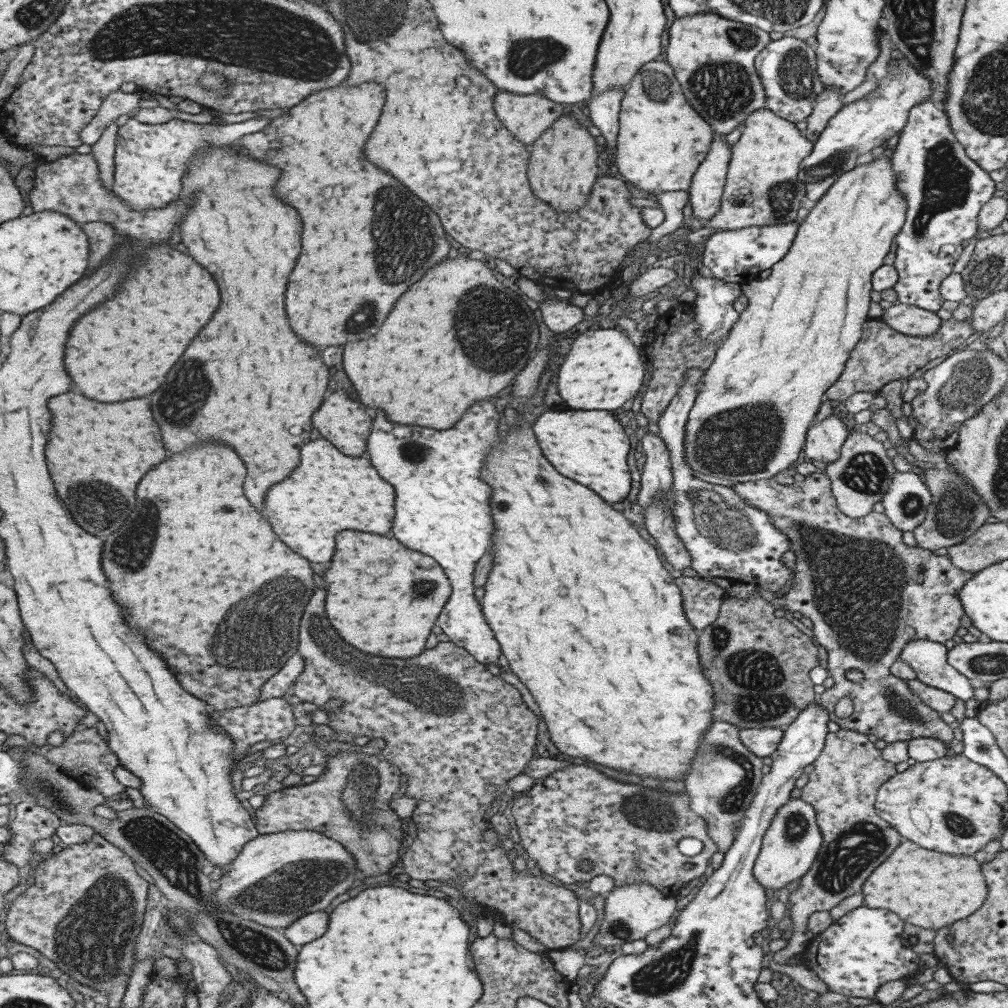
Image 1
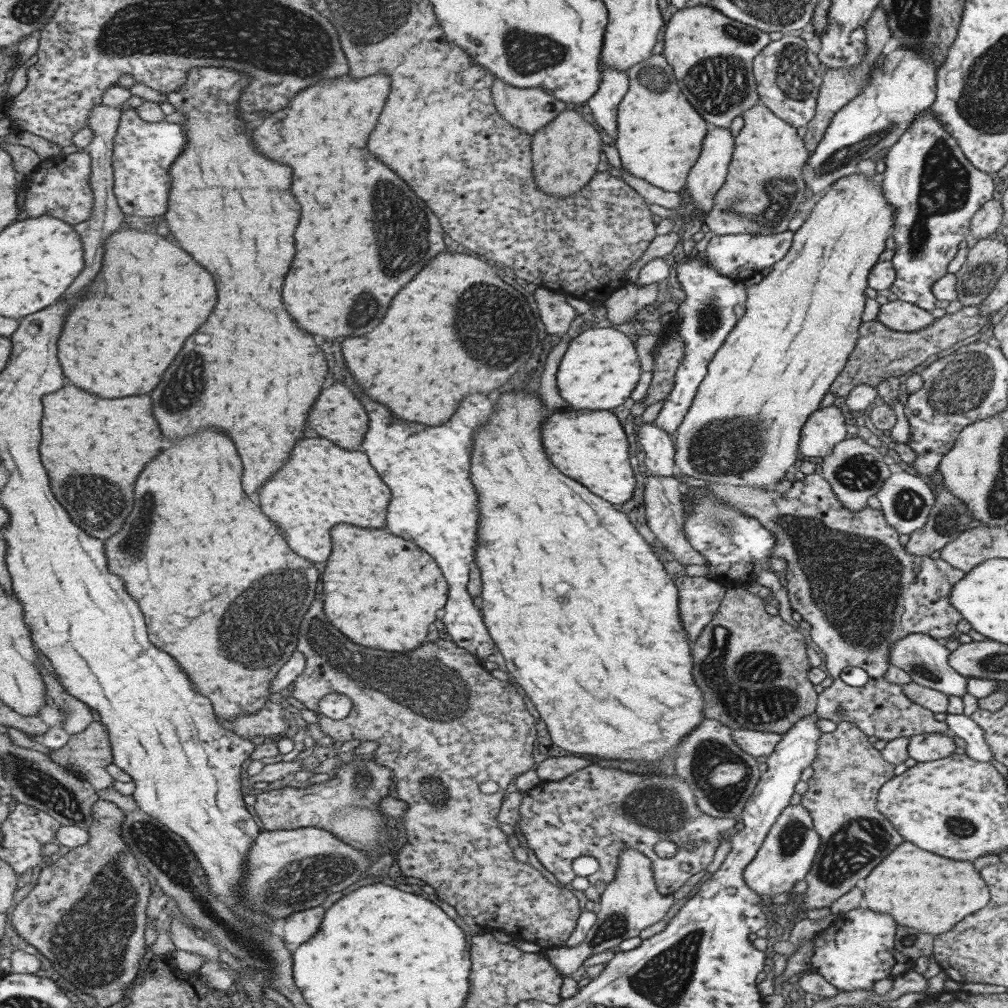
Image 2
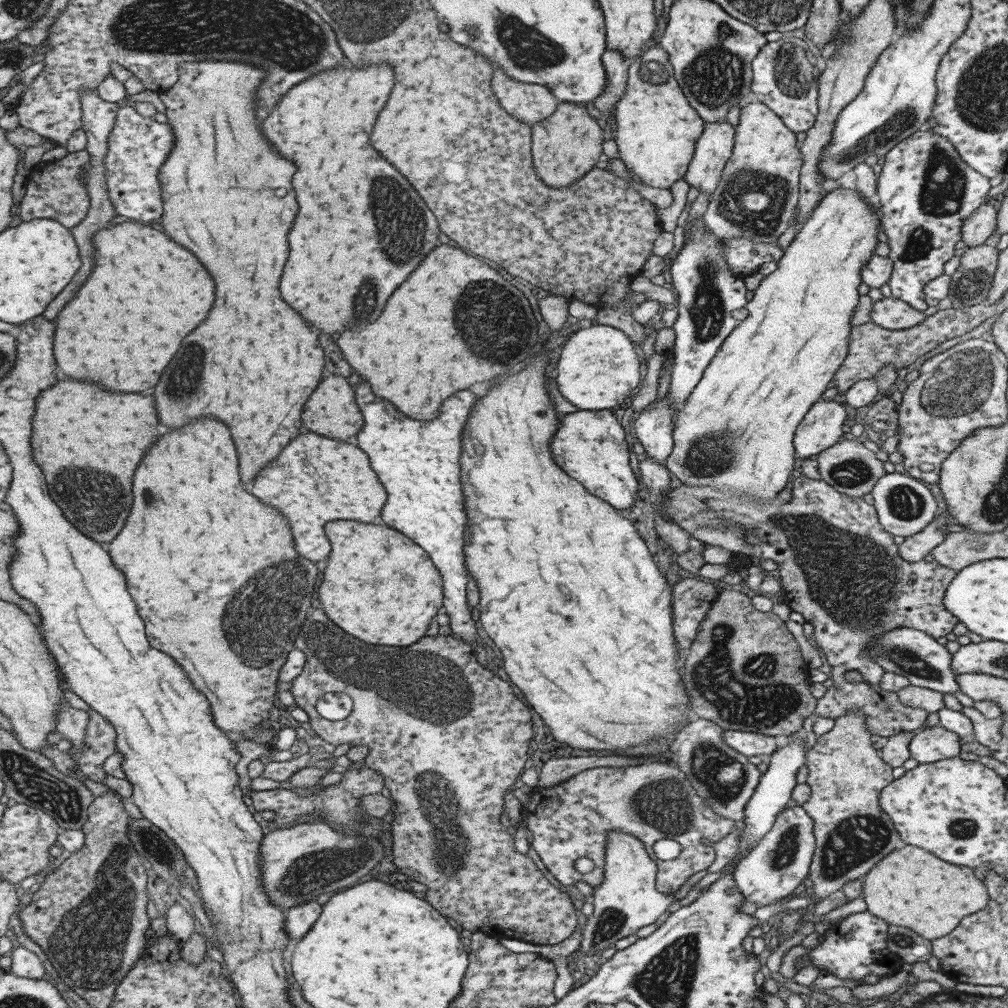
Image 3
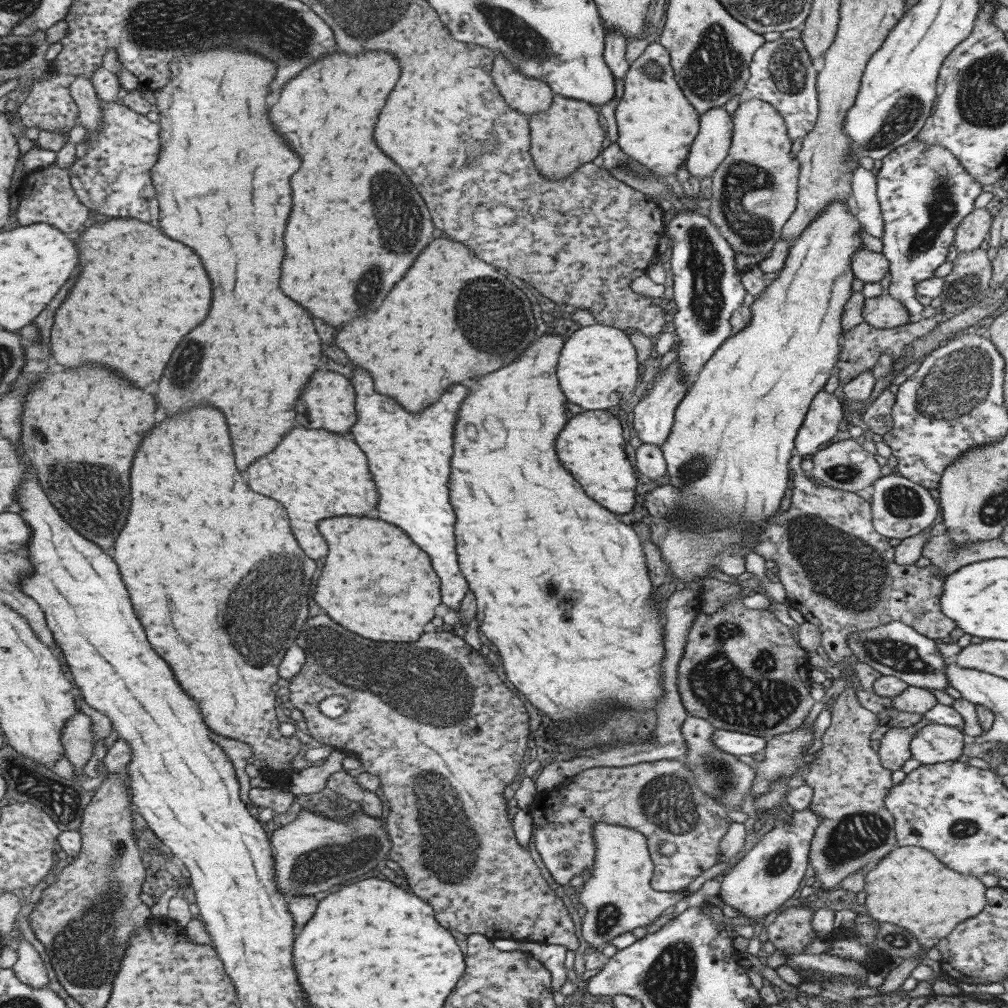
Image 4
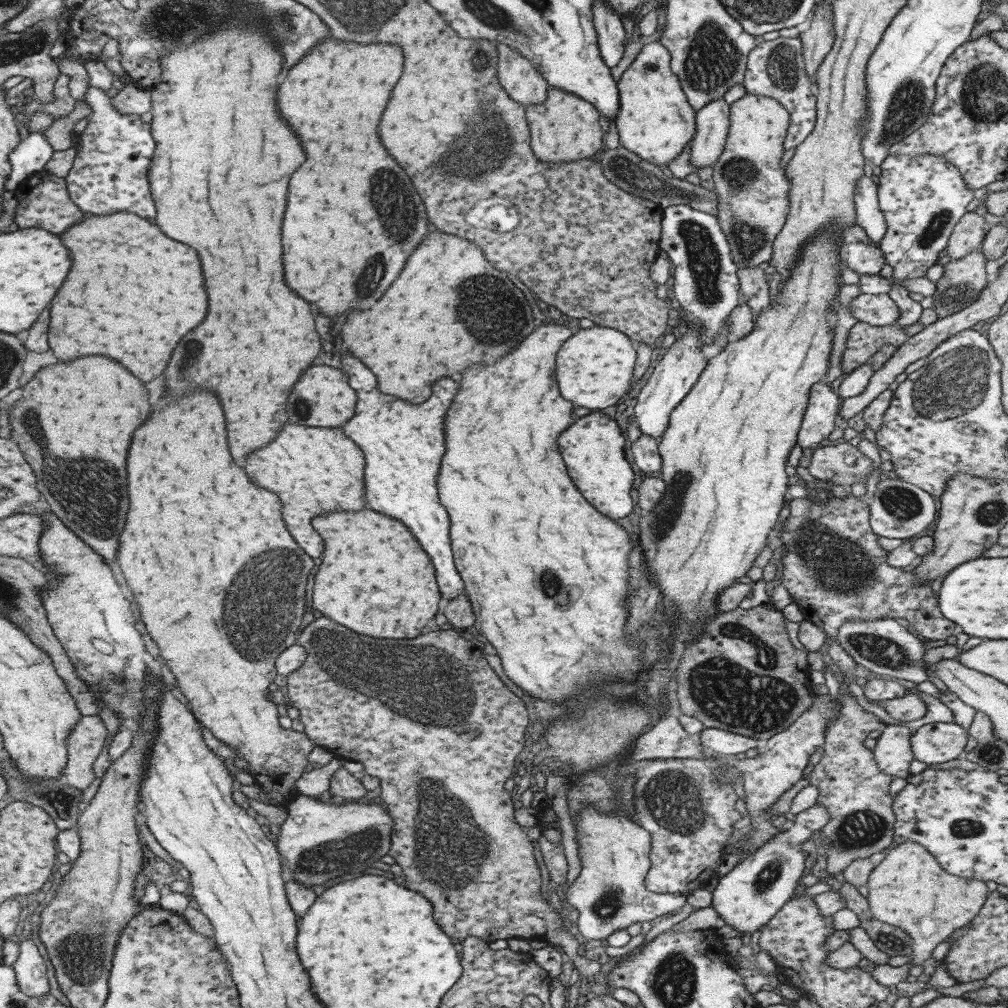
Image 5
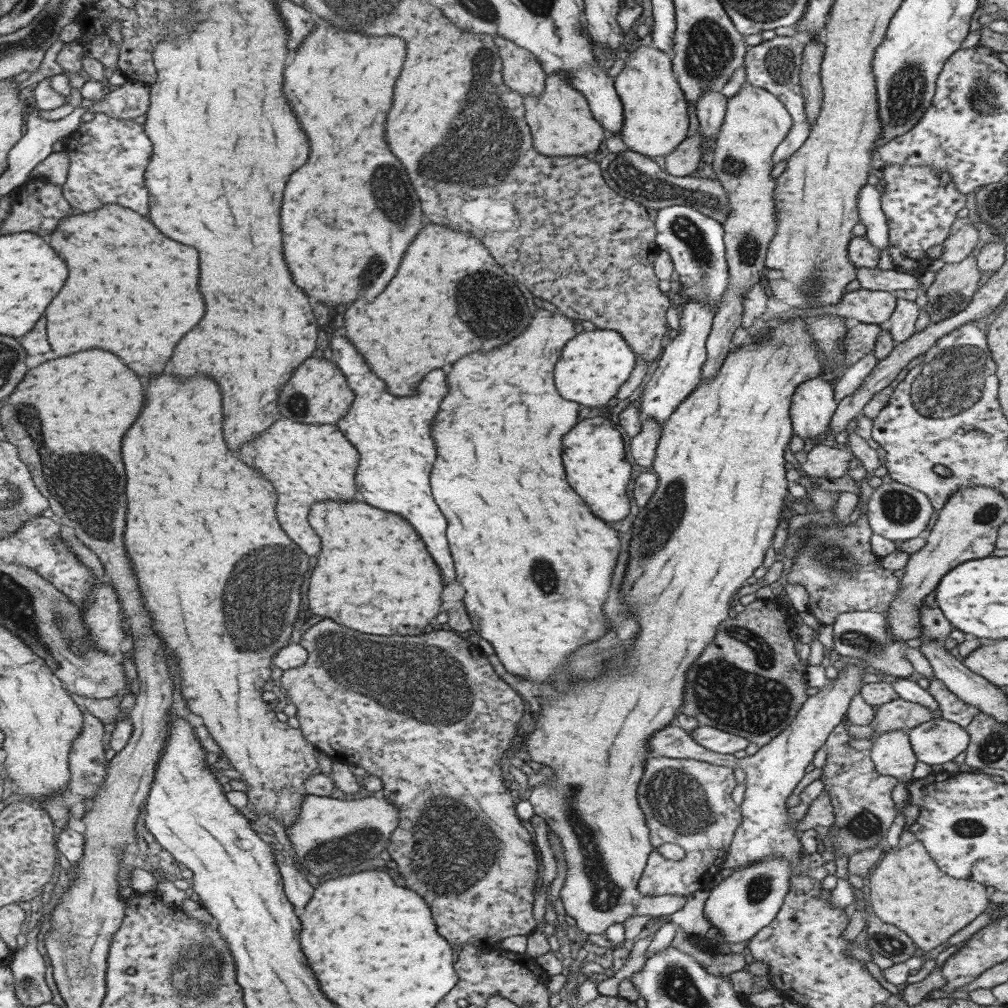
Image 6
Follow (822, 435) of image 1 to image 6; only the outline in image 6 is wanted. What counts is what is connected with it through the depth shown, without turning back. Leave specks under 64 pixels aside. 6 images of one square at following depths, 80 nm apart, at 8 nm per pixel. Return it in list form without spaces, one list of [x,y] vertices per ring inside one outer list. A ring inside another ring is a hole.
[[[822,376],[800,382],[790,400],[792,432],[802,440],[815,439],[817,434],[827,432],[831,415],[838,402],[833,398],[828,380]]]

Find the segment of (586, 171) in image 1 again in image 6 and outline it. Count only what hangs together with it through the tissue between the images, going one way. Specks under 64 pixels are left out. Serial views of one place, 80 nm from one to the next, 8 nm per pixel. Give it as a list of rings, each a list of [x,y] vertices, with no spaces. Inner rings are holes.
[[[553,73],[546,76],[543,90],[536,97],[523,97],[524,119],[533,136],[533,148],[539,154],[548,157],[580,157],[601,148],[608,134],[602,126],[592,117],[585,98],[575,90],[566,79],[565,73]]]

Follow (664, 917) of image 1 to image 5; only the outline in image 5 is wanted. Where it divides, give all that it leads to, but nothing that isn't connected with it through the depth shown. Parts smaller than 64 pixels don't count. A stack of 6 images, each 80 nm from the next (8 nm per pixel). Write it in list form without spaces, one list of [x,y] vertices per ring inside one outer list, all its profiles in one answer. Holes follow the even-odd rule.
[[[617,778],[615,780],[615,790],[617,790],[617,803],[620,804],[615,810],[612,815],[609,813],[602,813],[601,811],[598,811],[597,809],[594,809],[591,805],[588,807],[585,807],[584,809],[581,809],[578,812],[578,819],[572,824],[572,827],[575,830],[575,842],[577,845],[577,857],[579,857],[579,864],[581,865],[581,870],[579,870],[578,876],[575,878],[573,882],[571,882],[565,892],[565,901],[568,904],[571,904],[571,906],[577,910],[577,930],[584,936],[584,938],[588,940],[603,940],[606,938],[606,936],[609,936],[613,930],[617,929],[623,929],[627,928],[630,924],[636,923],[636,922],[654,922],[657,919],[663,918],[666,914],[673,914],[673,912],[677,912],[683,904],[686,902],[685,895],[683,894],[673,894],[673,895],[657,895],[653,892],[648,892],[645,890],[645,887],[643,886],[644,878],[647,875],[647,872],[650,868],[650,861],[649,861],[649,855],[650,855],[650,834],[641,826],[639,826],[637,823],[634,823],[630,819],[630,812],[633,810],[633,805],[631,802],[631,784],[633,784],[633,778]]]

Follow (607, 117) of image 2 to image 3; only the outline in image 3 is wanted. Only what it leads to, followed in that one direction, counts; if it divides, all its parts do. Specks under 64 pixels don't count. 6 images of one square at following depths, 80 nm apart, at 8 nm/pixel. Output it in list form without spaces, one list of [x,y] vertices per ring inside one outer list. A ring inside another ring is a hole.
[[[605,49],[601,60],[606,74],[606,87],[603,94],[592,101],[605,117],[606,122],[609,110],[613,112],[615,103],[621,98],[625,90],[628,66],[631,61],[624,59],[624,56],[616,50]]]

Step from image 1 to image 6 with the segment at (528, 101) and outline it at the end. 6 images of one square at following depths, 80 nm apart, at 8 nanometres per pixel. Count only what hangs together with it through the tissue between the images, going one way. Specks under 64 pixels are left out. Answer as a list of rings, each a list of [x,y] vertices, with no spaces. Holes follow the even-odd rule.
[[[492,37],[497,47],[502,69],[502,81],[509,89],[523,97],[536,97],[542,90],[546,74],[537,59],[528,50],[514,42]]]

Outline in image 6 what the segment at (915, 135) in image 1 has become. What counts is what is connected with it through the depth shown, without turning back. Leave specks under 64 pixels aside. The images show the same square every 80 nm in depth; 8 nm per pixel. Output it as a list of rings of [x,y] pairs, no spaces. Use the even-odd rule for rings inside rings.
[[[878,164],[877,167],[885,182],[880,194],[880,207],[888,228],[885,250],[895,271],[918,276],[931,261],[925,251],[943,244],[951,223],[956,219],[955,213],[965,206],[965,194],[955,190],[946,170],[935,170],[933,166]],[[895,297],[895,310],[885,325],[895,344],[907,340],[914,333],[914,323],[920,310],[915,303]]]

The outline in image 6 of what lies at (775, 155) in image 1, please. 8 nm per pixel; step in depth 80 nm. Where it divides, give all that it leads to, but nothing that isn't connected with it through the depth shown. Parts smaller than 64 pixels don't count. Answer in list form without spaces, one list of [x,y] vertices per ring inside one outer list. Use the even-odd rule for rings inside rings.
[[[745,81],[741,86],[737,89],[736,93],[733,93],[728,99],[726,99],[726,107],[725,107],[725,114],[723,117],[723,122],[719,125],[718,133],[716,134],[716,139],[714,140],[714,149],[713,152],[713,160],[711,160],[712,169],[715,173],[716,179],[720,182],[720,185],[723,187],[723,190],[726,192],[728,198],[728,205],[730,206],[730,210],[728,210],[727,218],[721,222],[722,229],[723,229],[723,240],[724,240],[724,248],[725,248],[725,263],[727,263],[727,271],[729,271],[729,278],[726,289],[722,294],[723,298],[721,298],[721,304],[719,304],[719,310],[712,316],[712,325],[710,326],[710,333],[707,335],[706,341],[704,342],[704,347],[706,348],[706,359],[703,362],[701,368],[701,381],[711,381],[713,377],[715,377],[715,373],[719,371],[719,367],[723,362],[723,359],[726,357],[728,353],[728,348],[731,346],[730,340],[732,332],[740,326],[740,322],[742,319],[743,308],[741,306],[741,298],[742,295],[748,288],[752,285],[760,281],[763,276],[763,269],[764,267],[764,260],[767,252],[767,246],[773,238],[773,233],[775,232],[775,225],[776,225],[776,218],[774,215],[774,181],[771,180],[769,177],[769,172],[773,166],[771,155],[774,153],[775,147],[785,138],[785,135],[789,132],[790,126],[792,125],[792,120],[790,114],[785,110],[783,103],[770,92],[763,90],[763,88],[759,88],[749,84]]]

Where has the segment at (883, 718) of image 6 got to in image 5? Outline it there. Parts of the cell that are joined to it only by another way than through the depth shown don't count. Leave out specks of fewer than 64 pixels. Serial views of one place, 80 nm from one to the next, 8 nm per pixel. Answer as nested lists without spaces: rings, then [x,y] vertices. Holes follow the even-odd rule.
[[[907,688],[906,694],[901,698],[882,701],[885,712],[889,717],[903,724],[915,725],[926,713],[924,700],[914,692],[915,688]]]

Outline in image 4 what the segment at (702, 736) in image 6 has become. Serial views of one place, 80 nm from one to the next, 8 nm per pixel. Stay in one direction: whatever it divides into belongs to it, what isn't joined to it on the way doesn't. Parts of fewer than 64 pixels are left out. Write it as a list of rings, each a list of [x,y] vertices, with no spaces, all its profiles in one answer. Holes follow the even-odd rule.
[[[715,729],[711,734],[711,743],[721,751],[733,757],[751,755],[765,750],[767,740],[763,737],[755,737],[749,734],[740,734],[727,730]]]

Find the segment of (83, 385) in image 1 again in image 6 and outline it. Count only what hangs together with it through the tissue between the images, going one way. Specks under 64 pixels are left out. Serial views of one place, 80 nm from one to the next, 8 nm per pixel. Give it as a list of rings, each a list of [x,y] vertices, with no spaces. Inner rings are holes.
[[[103,205],[102,209],[67,218],[53,232],[51,242],[71,266],[67,286],[47,310],[53,350],[59,356],[69,356],[89,348],[103,348],[119,354],[141,376],[161,374],[181,338],[205,316],[205,300],[199,292],[199,252],[167,238],[151,220],[121,205]]]

